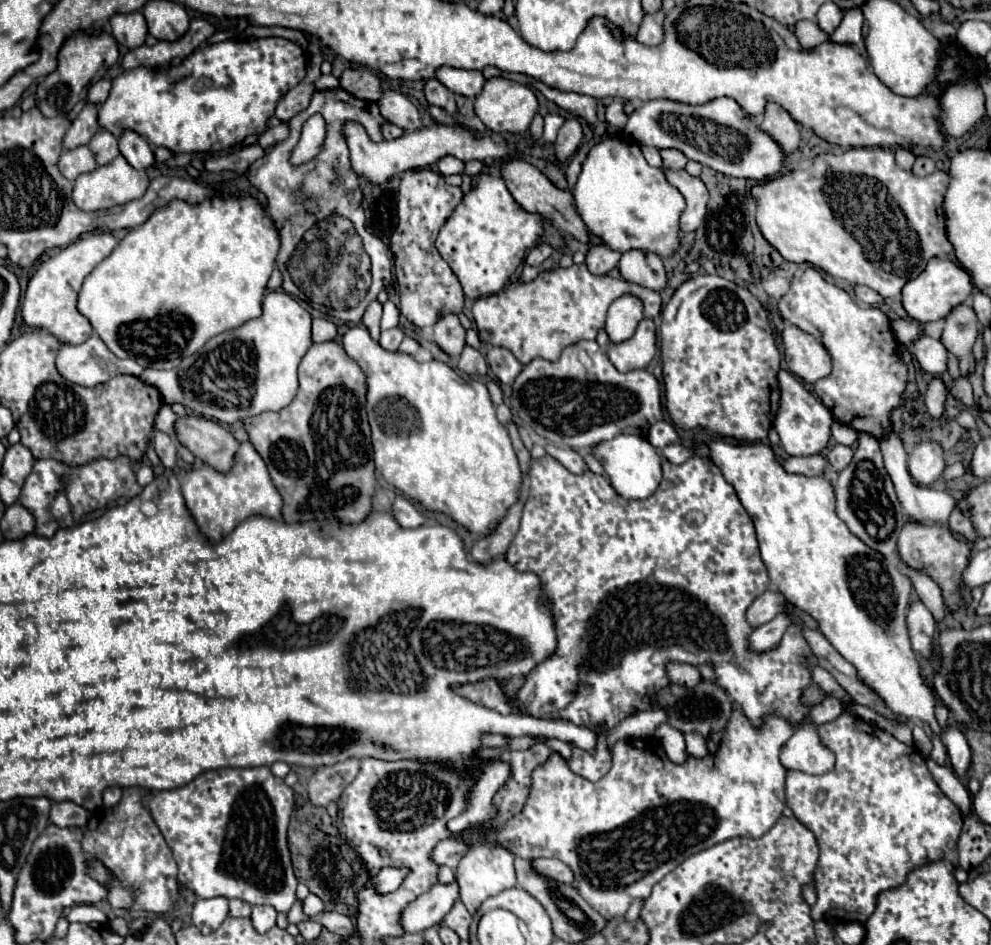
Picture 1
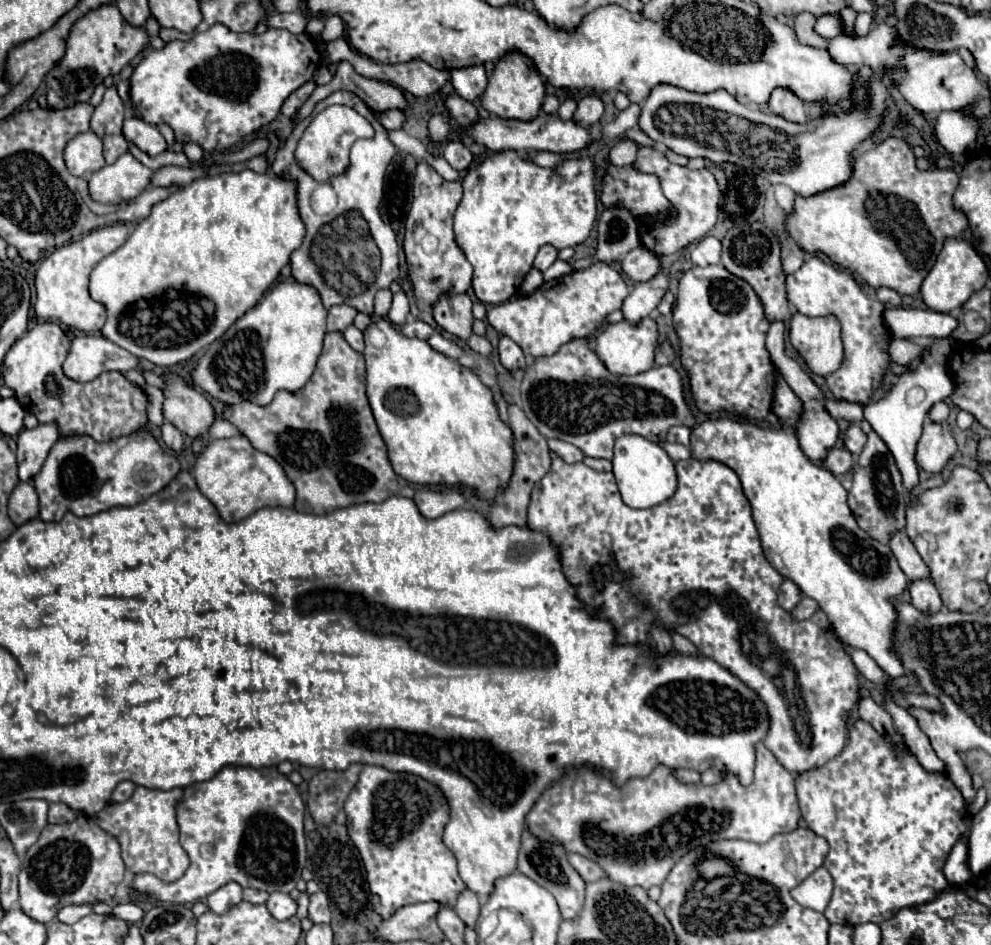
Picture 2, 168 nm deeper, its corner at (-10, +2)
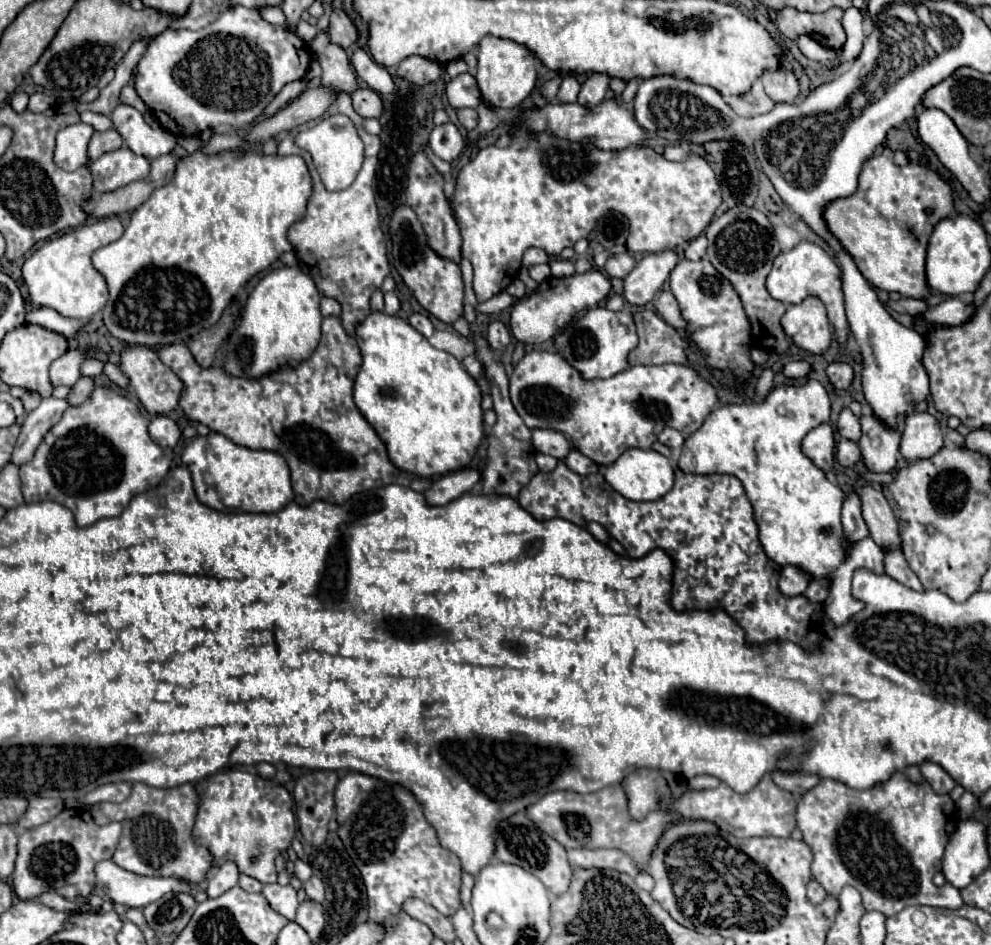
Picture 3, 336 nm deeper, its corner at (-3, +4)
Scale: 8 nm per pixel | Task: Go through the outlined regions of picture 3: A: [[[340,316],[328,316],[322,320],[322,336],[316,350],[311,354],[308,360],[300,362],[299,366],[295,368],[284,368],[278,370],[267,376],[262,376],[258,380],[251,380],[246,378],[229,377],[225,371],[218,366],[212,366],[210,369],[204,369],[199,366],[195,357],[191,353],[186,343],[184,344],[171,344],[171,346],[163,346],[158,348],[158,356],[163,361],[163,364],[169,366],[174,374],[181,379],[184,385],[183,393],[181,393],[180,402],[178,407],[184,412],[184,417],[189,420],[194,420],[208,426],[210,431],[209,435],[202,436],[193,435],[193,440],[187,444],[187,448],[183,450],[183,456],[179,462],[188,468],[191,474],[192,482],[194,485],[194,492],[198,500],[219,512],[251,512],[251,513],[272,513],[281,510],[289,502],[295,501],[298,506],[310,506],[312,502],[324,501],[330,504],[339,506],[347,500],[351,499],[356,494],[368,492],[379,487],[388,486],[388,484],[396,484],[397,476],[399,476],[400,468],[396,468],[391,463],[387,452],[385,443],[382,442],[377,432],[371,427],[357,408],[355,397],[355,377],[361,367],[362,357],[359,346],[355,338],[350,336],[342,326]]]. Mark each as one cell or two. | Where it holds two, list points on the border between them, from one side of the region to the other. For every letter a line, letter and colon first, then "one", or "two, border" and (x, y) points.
A: two, border (210, 431), (221, 433), (234, 443), (251, 449), (276, 451), (288, 467), (294, 500)

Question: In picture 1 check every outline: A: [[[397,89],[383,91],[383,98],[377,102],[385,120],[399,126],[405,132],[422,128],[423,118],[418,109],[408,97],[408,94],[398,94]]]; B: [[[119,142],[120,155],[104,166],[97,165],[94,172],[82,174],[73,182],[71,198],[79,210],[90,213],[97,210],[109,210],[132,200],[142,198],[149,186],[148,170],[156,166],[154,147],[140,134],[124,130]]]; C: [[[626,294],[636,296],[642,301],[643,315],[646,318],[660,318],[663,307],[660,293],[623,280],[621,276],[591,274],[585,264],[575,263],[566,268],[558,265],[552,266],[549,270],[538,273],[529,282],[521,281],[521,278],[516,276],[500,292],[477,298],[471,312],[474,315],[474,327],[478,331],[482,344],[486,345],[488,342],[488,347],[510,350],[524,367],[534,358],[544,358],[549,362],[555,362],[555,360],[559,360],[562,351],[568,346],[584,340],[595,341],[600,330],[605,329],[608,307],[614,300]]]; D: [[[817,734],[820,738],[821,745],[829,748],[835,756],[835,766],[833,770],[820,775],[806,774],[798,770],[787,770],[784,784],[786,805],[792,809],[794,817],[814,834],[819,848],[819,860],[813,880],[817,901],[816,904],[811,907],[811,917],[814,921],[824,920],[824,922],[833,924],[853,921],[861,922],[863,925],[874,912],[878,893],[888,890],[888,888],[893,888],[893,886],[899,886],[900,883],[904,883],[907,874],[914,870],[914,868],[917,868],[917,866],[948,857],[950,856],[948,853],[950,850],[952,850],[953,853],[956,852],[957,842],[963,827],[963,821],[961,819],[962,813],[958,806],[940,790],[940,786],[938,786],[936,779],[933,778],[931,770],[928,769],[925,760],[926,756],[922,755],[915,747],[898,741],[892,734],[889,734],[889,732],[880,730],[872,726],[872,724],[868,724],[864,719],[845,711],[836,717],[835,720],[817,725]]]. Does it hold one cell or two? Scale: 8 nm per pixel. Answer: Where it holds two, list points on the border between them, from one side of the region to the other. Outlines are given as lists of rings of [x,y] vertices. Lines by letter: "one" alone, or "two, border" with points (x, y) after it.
A: one
B: two, border (120, 154), (130, 165), (147, 171)
C: one
D: one

